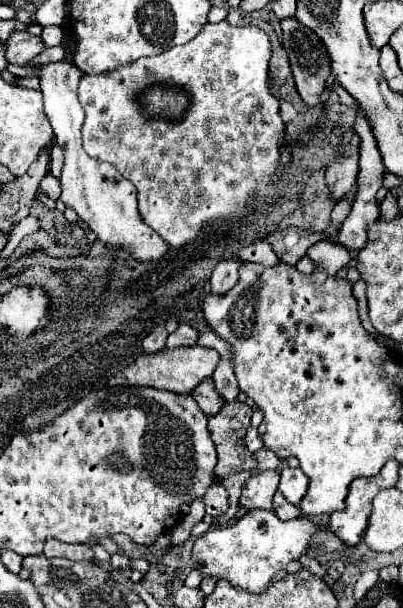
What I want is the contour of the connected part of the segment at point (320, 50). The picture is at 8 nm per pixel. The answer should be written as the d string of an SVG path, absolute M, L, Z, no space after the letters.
M288 18L288 20L280 20L282 26L282 44L290 56L290 66L292 66L292 74L294 74L294 82L296 82L296 90L302 96L302 100L308 106L316 106L320 104L320 94L326 88L326 82L330 78L330 58L328 52L324 48L324 44L320 42L320 38L306 28L304 24L300 24L296 18Z

